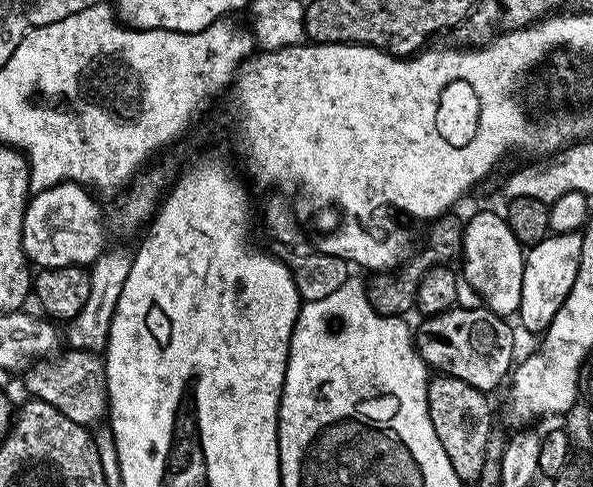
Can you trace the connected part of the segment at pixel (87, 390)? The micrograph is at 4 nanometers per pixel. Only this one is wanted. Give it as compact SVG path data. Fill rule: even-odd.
M66 350L60 357L34 363L24 372L23 378L32 398L47 401L47 405L59 409L59 413L71 417L71 421L83 428L92 428L92 423L100 419L102 422L106 418L109 394L105 380L105 360L96 351Z

